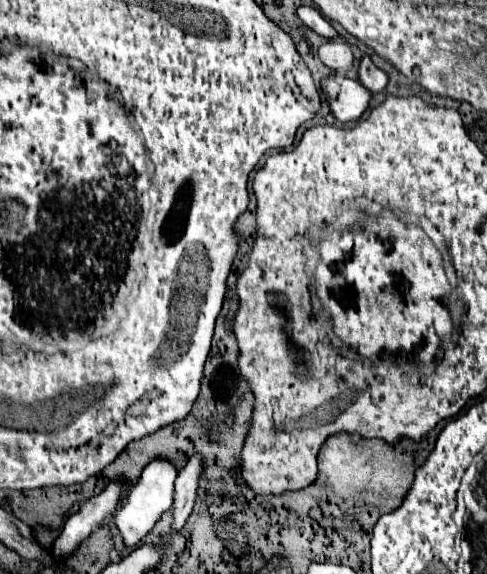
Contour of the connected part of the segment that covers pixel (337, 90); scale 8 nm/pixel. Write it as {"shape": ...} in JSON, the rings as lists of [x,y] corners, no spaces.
{"shape":[[[330,75],[326,79],[326,85],[322,79],[322,89],[326,89],[326,95],[330,99],[330,111],[342,123],[356,121],[368,109],[368,103],[372,99],[368,87],[364,87],[358,79],[344,75]]]}

